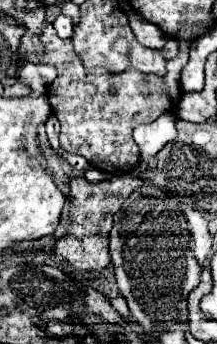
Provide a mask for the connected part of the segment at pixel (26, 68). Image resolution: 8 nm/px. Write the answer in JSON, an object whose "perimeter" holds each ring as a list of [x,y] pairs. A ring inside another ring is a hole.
{"perimeter":[[[25,63],[20,69],[18,81],[27,85],[34,95],[46,93],[47,87],[57,77],[57,70],[51,65],[35,65],[35,63]]]}

